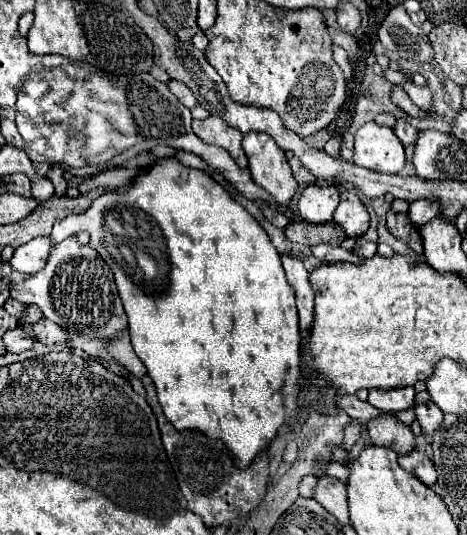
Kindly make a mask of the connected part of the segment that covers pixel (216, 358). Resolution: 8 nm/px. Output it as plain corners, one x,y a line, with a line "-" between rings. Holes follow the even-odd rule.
176,158
156,162
128,188
96,198
84,214
56,220
50,238
58,244
80,230
90,232
90,246
112,266
128,314
134,352
156,386
166,418
176,430
198,430
206,438
224,442
232,450
232,458
246,466
260,450
268,448
280,426
292,424
298,416
302,366
294,290
286,280
280,254
252,214
210,174
186,168
186,178
182,178
182,170
184,166
-
156,248
166,250
168,272
144,284
136,250
152,252

